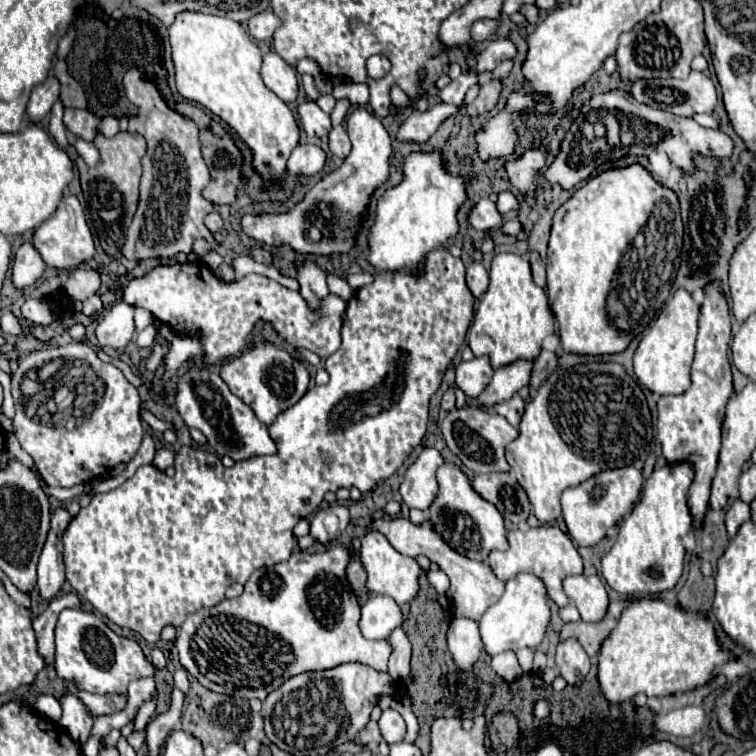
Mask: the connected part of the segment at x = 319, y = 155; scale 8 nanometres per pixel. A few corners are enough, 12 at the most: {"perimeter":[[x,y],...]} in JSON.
{"perimeter":[[305,143],[293,149],[289,173],[315,175],[327,155],[319,145]]}

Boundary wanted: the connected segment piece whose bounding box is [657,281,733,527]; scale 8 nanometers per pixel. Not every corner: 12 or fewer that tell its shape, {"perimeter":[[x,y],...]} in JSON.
{"perimeter":[[705,287],[691,387],[657,403],[667,463],[689,463],[693,527],[703,527],[733,393],[731,319]]}

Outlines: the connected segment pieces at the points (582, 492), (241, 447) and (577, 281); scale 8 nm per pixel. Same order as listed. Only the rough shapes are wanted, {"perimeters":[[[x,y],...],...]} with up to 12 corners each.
{"perimeters":[[[633,465],[563,491],[571,539],[597,545],[633,509]],[[217,371],[177,381],[185,425],[219,457],[277,453],[267,425]],[[641,165],[555,217],[565,353],[627,349],[679,269],[677,195]]]}

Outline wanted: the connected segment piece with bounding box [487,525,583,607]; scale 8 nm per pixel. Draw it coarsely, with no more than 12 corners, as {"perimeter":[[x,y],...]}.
{"perimeter":[[559,527],[507,531],[487,565],[507,581],[531,573],[559,607],[583,559]]}

